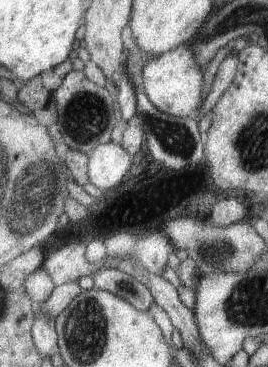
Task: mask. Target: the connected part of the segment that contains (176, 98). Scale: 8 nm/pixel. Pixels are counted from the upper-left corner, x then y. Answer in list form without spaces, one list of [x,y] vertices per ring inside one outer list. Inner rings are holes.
[[[182,45],[170,52],[154,56],[143,71],[145,90],[152,103],[167,114],[188,118],[202,107],[205,69],[198,63],[194,50]]]

